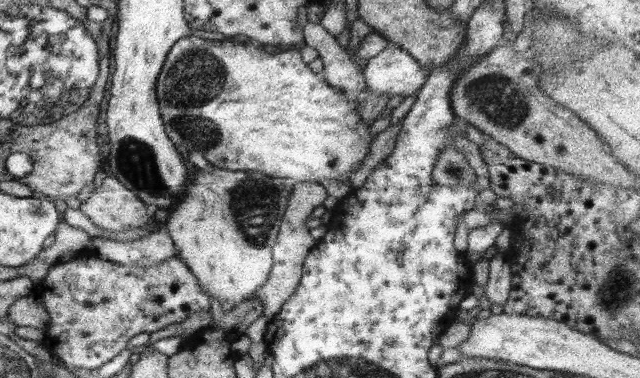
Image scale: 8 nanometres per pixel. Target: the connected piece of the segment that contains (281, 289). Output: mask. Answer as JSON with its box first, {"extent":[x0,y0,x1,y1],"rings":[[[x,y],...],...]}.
{"extent":[251,183,327,319],"rings":[[[297,183],[291,186],[290,195],[288,196],[288,207],[284,212],[273,249],[271,249],[274,265],[271,269],[268,283],[265,283],[263,287],[259,287],[251,295],[251,298],[259,298],[265,302],[264,315],[269,319],[273,318],[282,309],[283,304],[291,298],[293,292],[299,287],[305,257],[307,257],[307,254],[317,242],[316,239],[313,239],[305,221],[310,218],[313,210],[323,206],[323,202],[327,197],[326,189],[320,183]]]}

